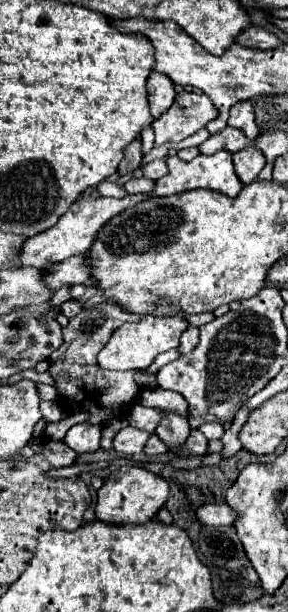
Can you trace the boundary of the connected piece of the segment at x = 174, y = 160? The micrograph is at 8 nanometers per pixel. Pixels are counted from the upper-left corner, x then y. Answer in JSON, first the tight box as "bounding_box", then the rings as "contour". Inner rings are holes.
{"bounding_box":[153,151,243,197],"contour":[[[217,151],[215,155],[199,155],[191,163],[185,163],[179,157],[169,157],[169,155],[165,157],[165,161],[169,167],[169,173],[157,181],[155,191],[153,191],[155,197],[185,193],[191,189],[211,189],[211,191],[223,193],[227,197],[237,197],[239,191],[243,189],[241,181],[237,179],[237,175],[233,171],[233,159],[231,159],[229,151]]]}

